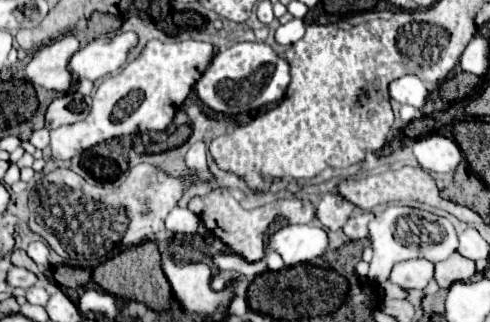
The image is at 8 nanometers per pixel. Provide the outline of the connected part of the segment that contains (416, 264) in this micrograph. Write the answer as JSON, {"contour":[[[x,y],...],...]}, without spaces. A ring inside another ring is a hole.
{"contour":[[[410,259],[396,263],[390,281],[400,285],[402,289],[424,289],[434,275],[434,265],[426,259]]]}

